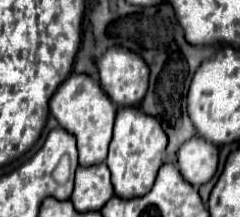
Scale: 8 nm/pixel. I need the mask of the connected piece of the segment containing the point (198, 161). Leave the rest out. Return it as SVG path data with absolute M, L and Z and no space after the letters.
M194 136L178 150L178 170L194 188L206 184L218 168L218 148L202 136Z

